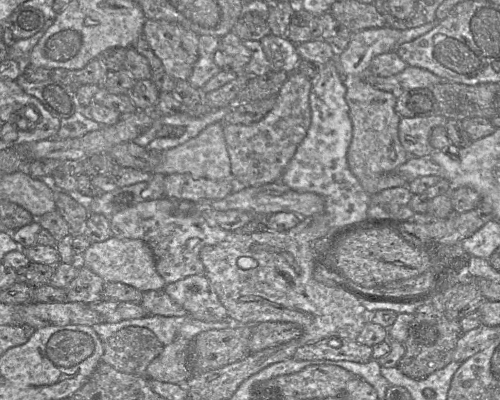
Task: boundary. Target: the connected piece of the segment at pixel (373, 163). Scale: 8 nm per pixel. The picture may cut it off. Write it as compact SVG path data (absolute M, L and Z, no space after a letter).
M345 75L343 83L352 122L352 141L347 152L351 172L370 198L387 188L408 186L409 182L396 174L396 170L410 157L399 140L398 129L402 118L395 110L397 92L373 87L364 75Z

